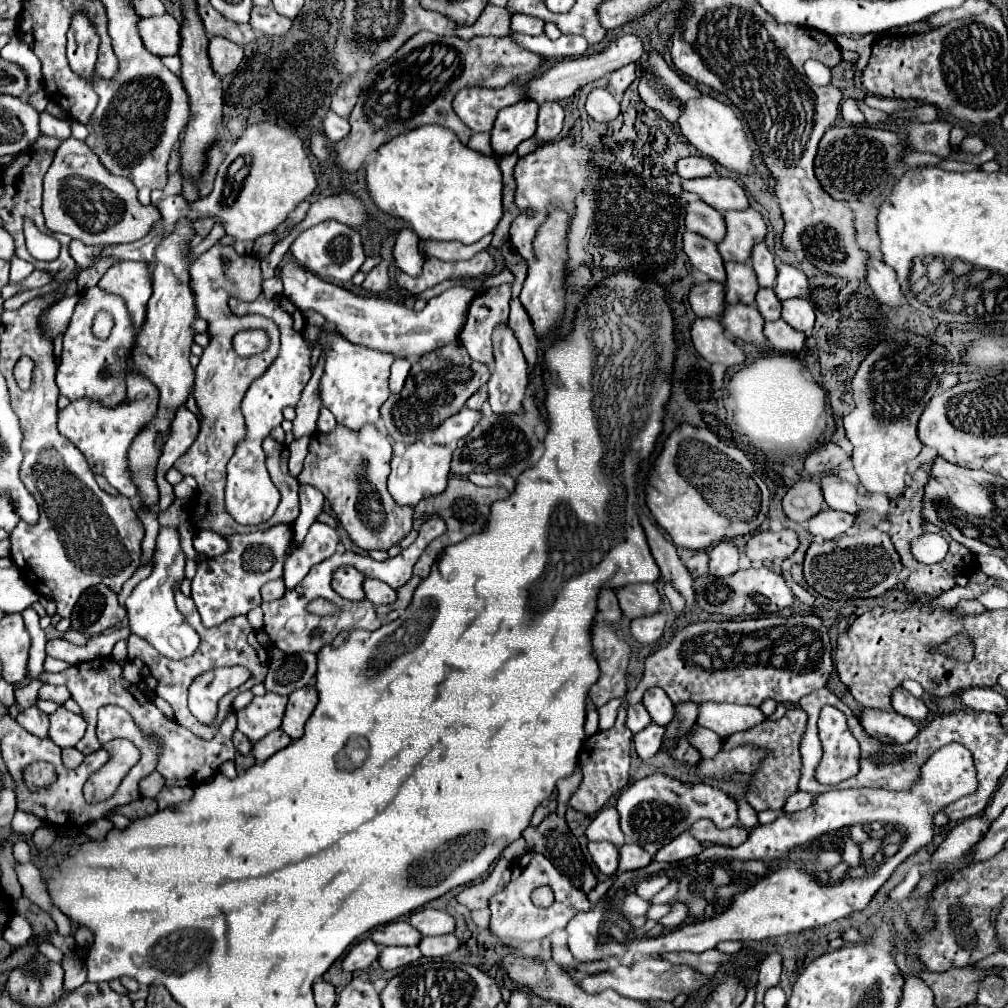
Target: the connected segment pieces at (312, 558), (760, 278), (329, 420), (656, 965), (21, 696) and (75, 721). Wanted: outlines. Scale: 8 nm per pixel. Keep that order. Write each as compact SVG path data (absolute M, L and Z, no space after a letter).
M315 522L307 532L307 538L301 550L295 550L285 562L285 574L283 574L285 588L293 590L295 586L299 586L299 582L307 576L311 566L335 554L337 544L339 544L337 530L327 524Z
M759 242L759 246L755 246L753 254L751 254L751 266L757 274L757 282L761 288L771 288L777 276L775 264L773 264L773 254L767 250L765 242Z
M321 408L321 416L319 416L319 420L317 420L317 428L319 428L319 432L327 434L327 432L331 432L335 426L337 426L335 416L333 416L327 408Z
M645 958L645 960L639 960L639 962L631 964L631 968L617 966L615 970L601 972L601 974L589 974L589 976L585 976L581 980L581 988L585 992L589 992L589 994L601 992L605 988L613 988L621 996L627 996L627 998L633 998L633 1000L641 1000L641 1002L651 1000L651 998L673 1000L679 992L693 994L705 984L709 984L709 980L699 976L697 972L693 972L689 966L675 966L675 964L669 964L669 962L661 962L659 958Z
M35 680L35 682L29 682L29 684L23 686L23 688L15 688L15 702L17 702L21 708L33 706L33 704L37 702L37 692L39 692L41 686L43 686L43 684L41 684L39 680Z
M59 706L51 716L51 726L49 726L49 738L59 746L59 748L69 748L75 746L83 734L85 734L85 720L79 714L73 714Z

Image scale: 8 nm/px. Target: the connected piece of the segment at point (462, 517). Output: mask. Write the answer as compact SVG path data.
M451 478L449 480L449 486L443 494L439 496L433 496L433 498L427 498L425 502L419 502L415 506L415 510L427 510L427 512L435 512L439 516L445 518L447 522L447 532L439 538L435 538L431 542L431 546L427 546L427 550L421 554L421 558L417 560L415 564L415 570L413 574L419 576L419 578L427 578L429 572L431 572L431 566L433 562L441 556L441 552L451 546L451 544L457 544L457 542L463 542L467 536L471 534L479 534L483 532L483 528L487 526L489 522L489 514L491 514L491 504L495 500L503 500L503 498L509 498L509 492L505 488L479 488L475 486L471 480L461 480L461 478Z

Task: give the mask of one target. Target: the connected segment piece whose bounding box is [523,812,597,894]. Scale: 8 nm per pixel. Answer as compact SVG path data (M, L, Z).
M557 812L547 814L547 818L535 828L535 832L523 832L523 838L525 838L525 842L529 844L529 850L535 850L535 852L541 852L543 856L549 856L551 862L555 864L555 868L557 868L563 876L567 876L567 878L573 882L575 888L583 890L585 894L589 894L589 892L595 888L597 878L595 878L591 866L585 862L583 852L581 852L581 848L579 848L579 842L577 842L575 836L569 832L565 818L561 818Z

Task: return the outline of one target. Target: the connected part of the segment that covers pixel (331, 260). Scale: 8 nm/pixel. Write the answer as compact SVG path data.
M327 220L327 222L321 222L317 226L305 230L293 242L291 254L297 258L297 262L301 266L309 268L313 274L317 274L325 280L333 280L333 282L351 282L353 274L365 262L365 254L363 254L363 246L361 246L361 234L355 228L345 226L341 222L335 222L335 220Z

